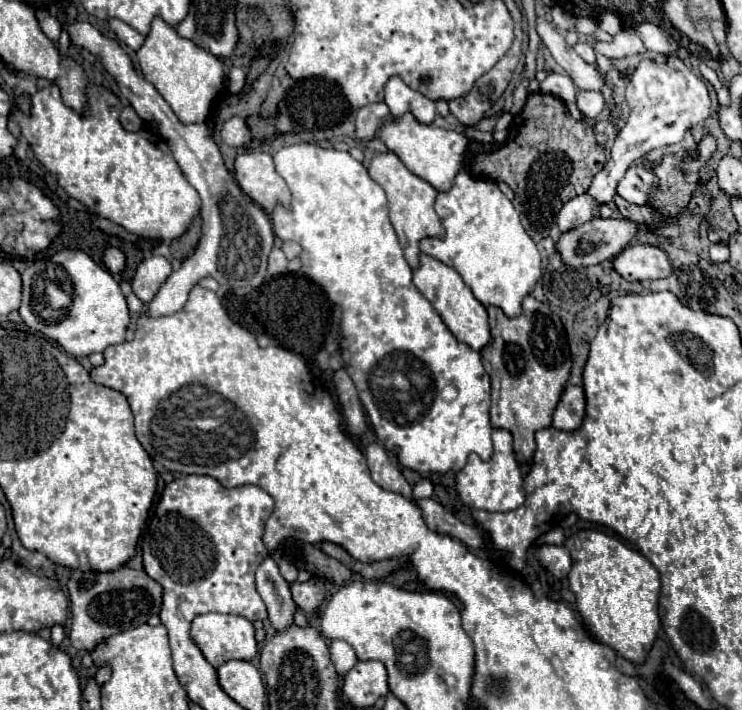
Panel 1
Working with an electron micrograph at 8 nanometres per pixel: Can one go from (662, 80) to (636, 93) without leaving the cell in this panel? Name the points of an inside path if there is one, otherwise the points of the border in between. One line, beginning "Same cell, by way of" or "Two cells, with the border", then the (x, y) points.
Same cell, by way of (647, 72)

